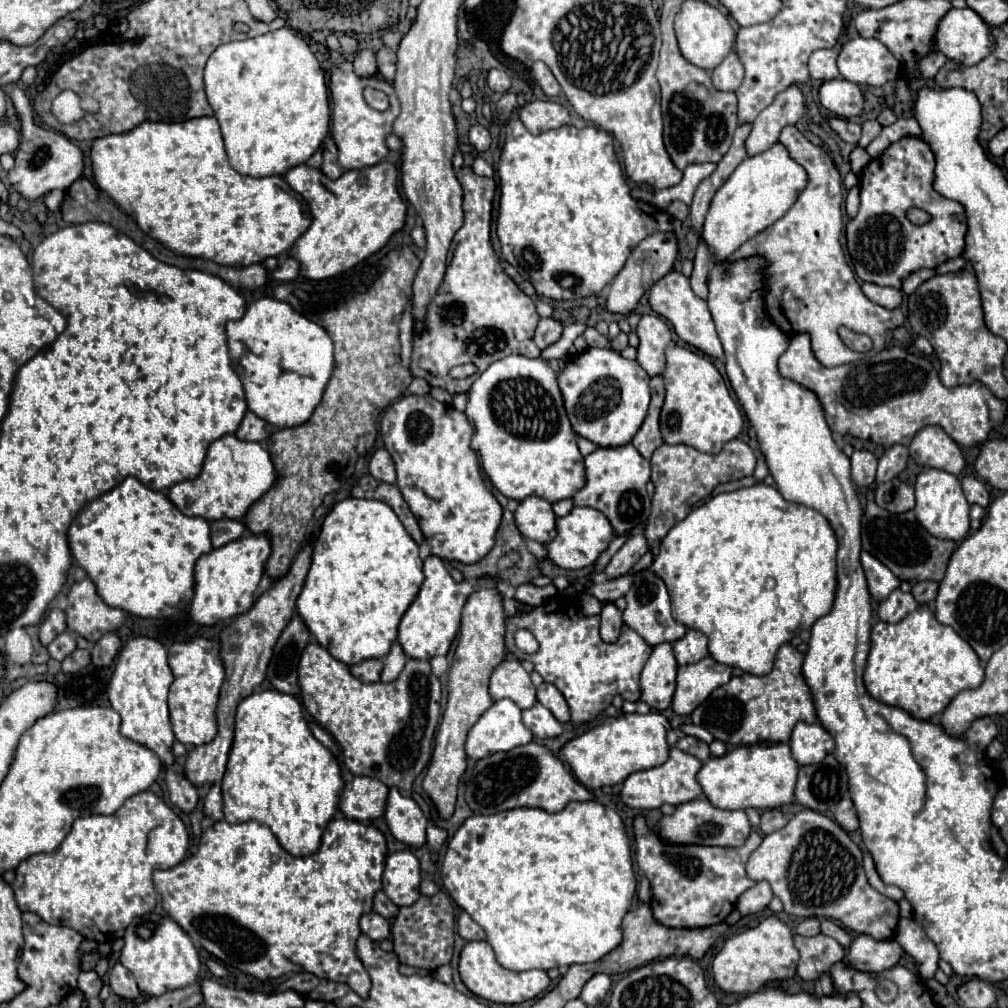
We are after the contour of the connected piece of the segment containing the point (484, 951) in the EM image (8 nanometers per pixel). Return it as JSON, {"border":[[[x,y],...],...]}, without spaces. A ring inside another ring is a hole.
{"border":[[[468,942],[460,954],[460,976],[462,982],[468,986],[470,992],[476,996],[490,1000],[490,1002],[500,1002],[500,1004],[520,1004],[526,1000],[536,998],[540,992],[544,992],[550,986],[550,978],[544,970],[526,970],[526,972],[512,972],[502,968],[496,962],[494,950],[488,942]]]}

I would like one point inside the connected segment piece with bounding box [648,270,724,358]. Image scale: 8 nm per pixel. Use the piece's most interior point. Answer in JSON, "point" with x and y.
{"point":[671,297]}

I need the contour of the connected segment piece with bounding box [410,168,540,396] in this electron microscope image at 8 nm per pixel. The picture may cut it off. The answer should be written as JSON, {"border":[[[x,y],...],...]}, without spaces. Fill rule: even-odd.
{"border":[[[472,168],[458,170],[456,178],[464,188],[464,226],[454,236],[446,276],[428,304],[426,328],[414,338],[410,360],[410,374],[414,378],[424,378],[432,388],[444,388],[452,396],[468,392],[474,378],[500,358],[510,354],[522,354],[526,358],[540,356],[532,340],[540,320],[536,306],[532,298],[506,276],[490,242],[494,180],[476,176]],[[458,364],[474,364],[478,372],[464,380],[454,380],[448,372]]]}

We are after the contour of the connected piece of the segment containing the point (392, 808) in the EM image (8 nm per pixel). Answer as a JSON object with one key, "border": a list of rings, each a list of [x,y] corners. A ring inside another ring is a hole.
{"border":[[[390,788],[388,792],[384,818],[396,840],[416,848],[426,842],[426,816],[422,814],[420,806],[410,796],[404,796],[398,788]]]}

